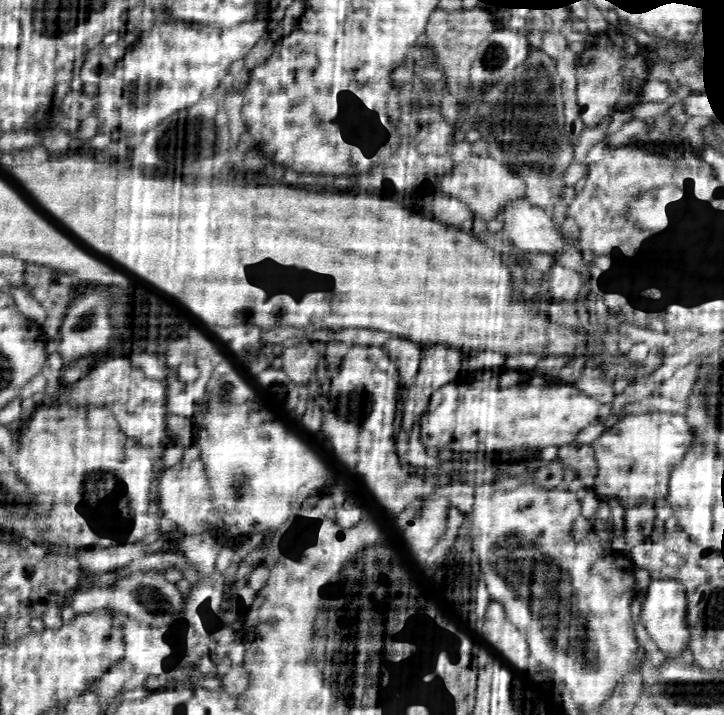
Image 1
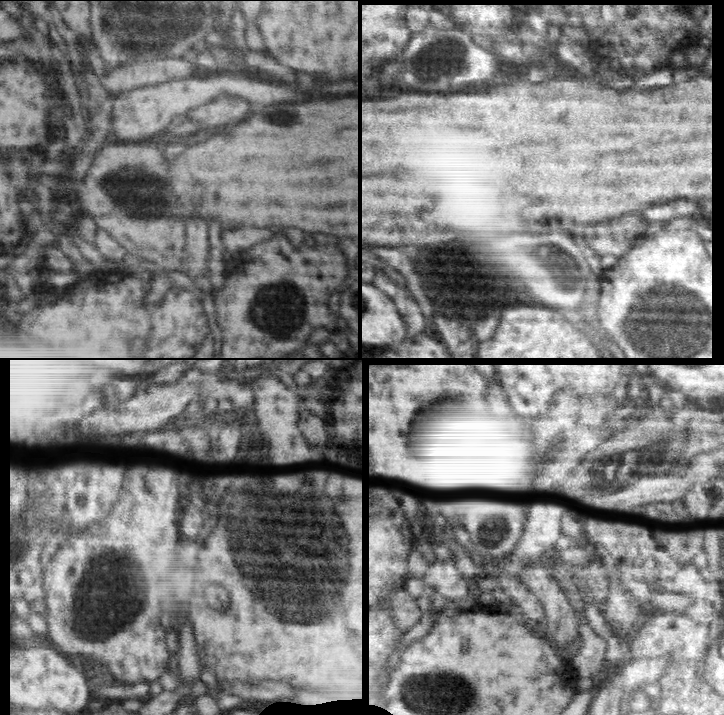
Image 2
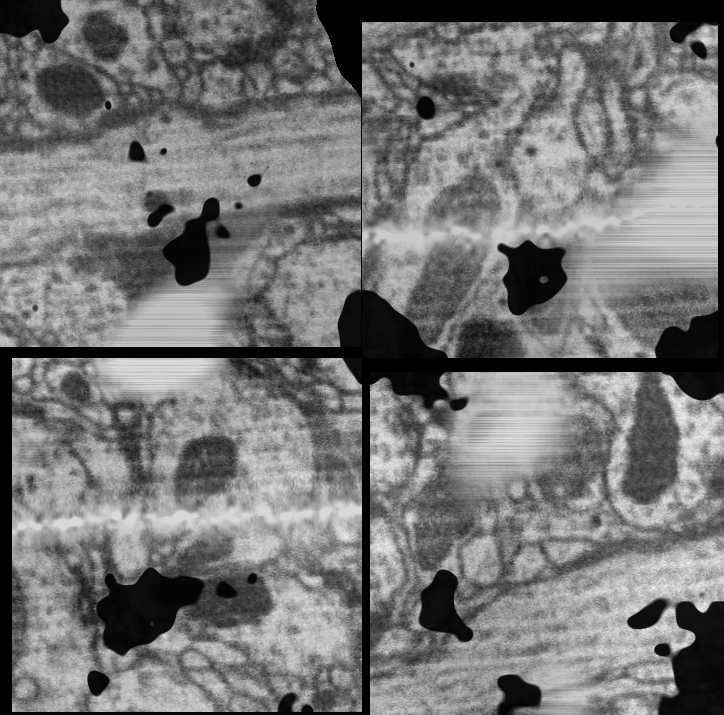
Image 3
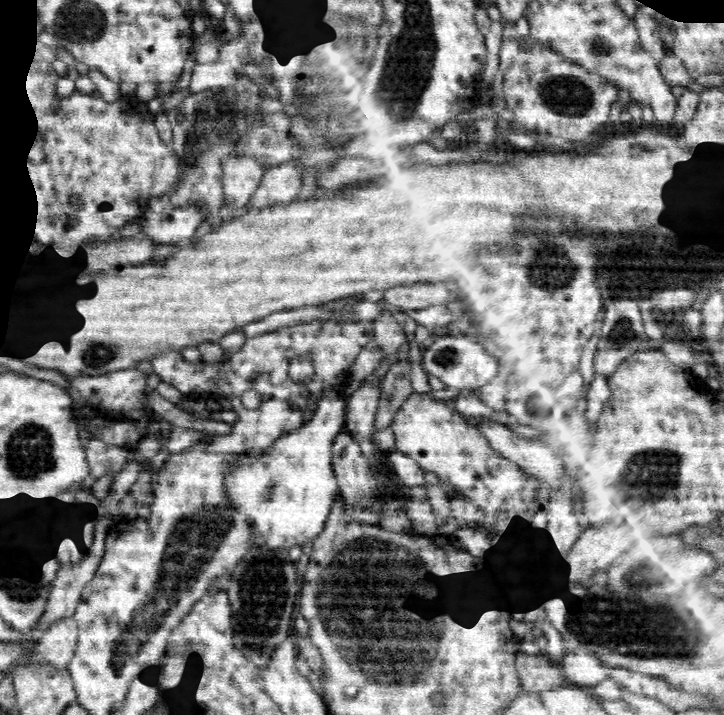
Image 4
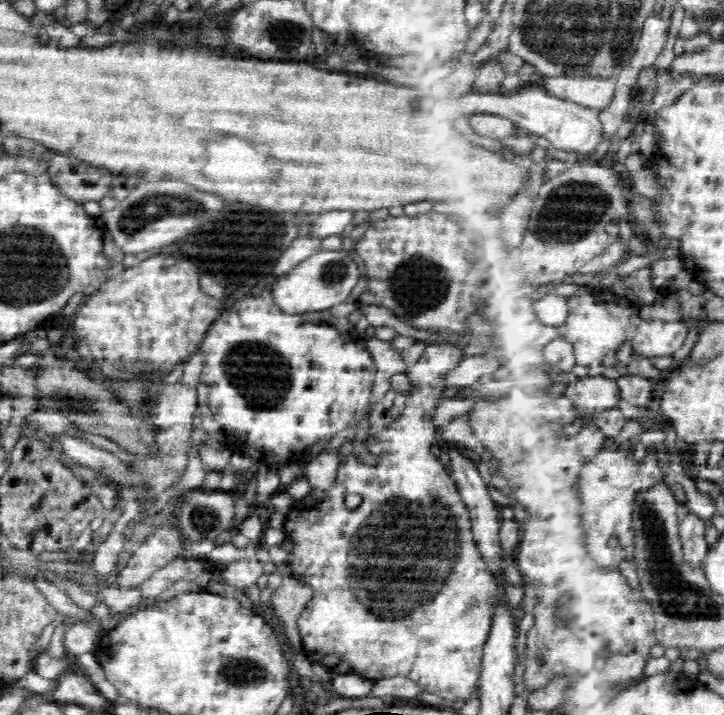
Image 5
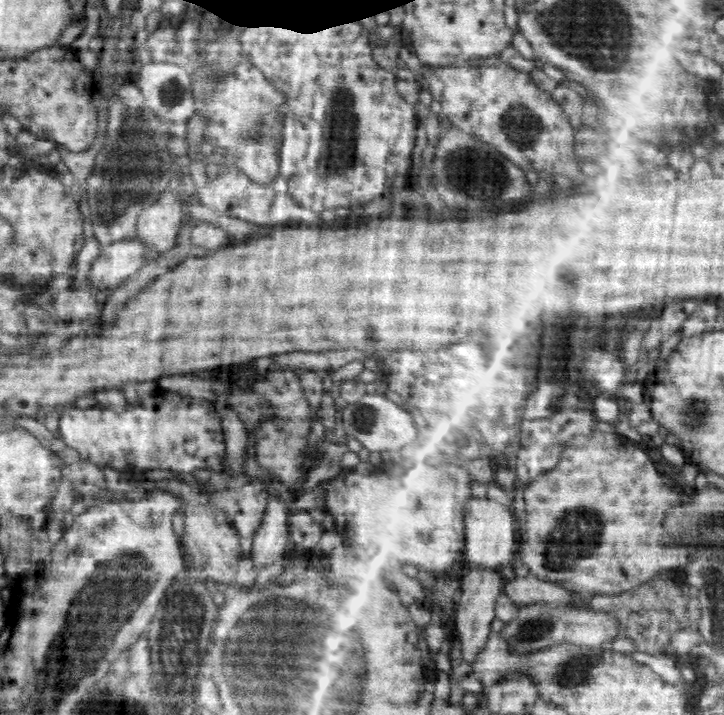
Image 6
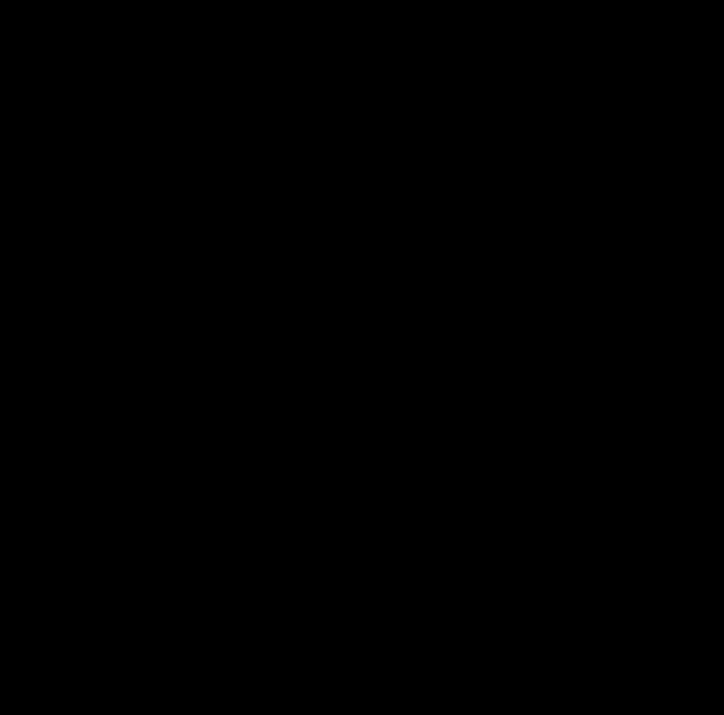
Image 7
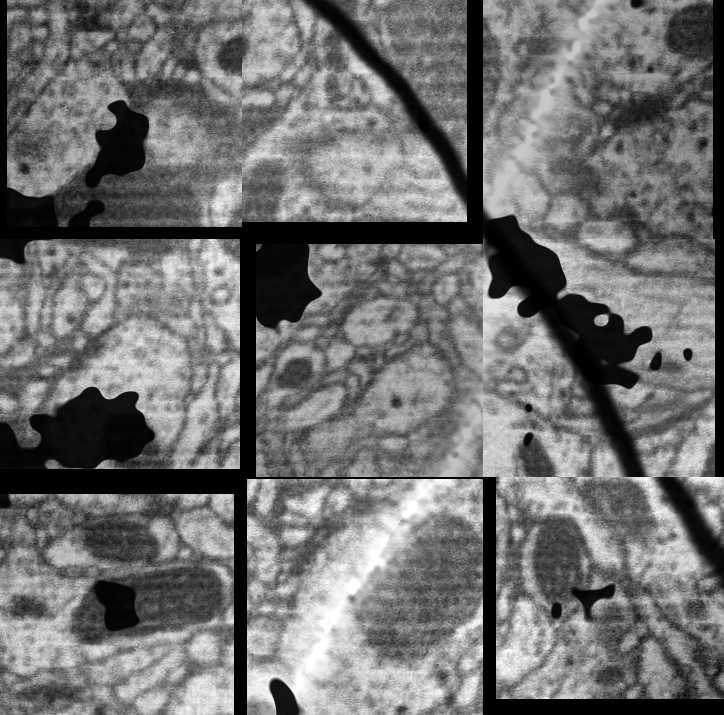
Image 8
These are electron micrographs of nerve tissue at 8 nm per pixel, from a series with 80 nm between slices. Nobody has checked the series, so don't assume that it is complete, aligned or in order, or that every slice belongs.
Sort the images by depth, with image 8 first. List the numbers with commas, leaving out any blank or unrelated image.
8, 4, 3, 6, 1, 2, 5

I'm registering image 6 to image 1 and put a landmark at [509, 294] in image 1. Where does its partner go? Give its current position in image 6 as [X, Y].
[145, 319]

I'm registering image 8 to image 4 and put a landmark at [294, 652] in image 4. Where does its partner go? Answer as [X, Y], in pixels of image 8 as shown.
[515, 617]

